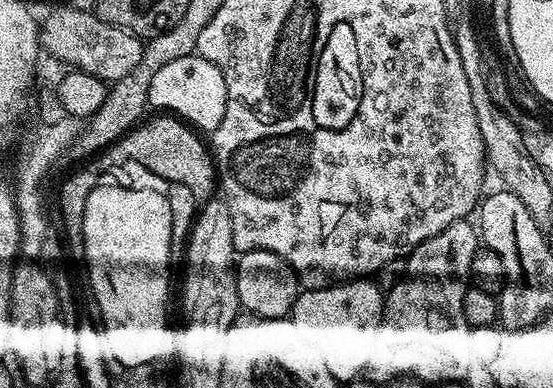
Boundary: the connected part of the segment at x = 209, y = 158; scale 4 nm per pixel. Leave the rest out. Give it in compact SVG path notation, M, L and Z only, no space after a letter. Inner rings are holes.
M174 115L155 116L159 117L148 116L142 123L129 130L124 137L114 141L106 151L98 154L93 161L93 165L96 165L94 168L107 169L110 165L121 167L127 161L137 160L161 179L189 187L196 202L207 201L217 189L217 170L213 154L205 144L204 138L202 141L199 138L202 136L192 126Z

